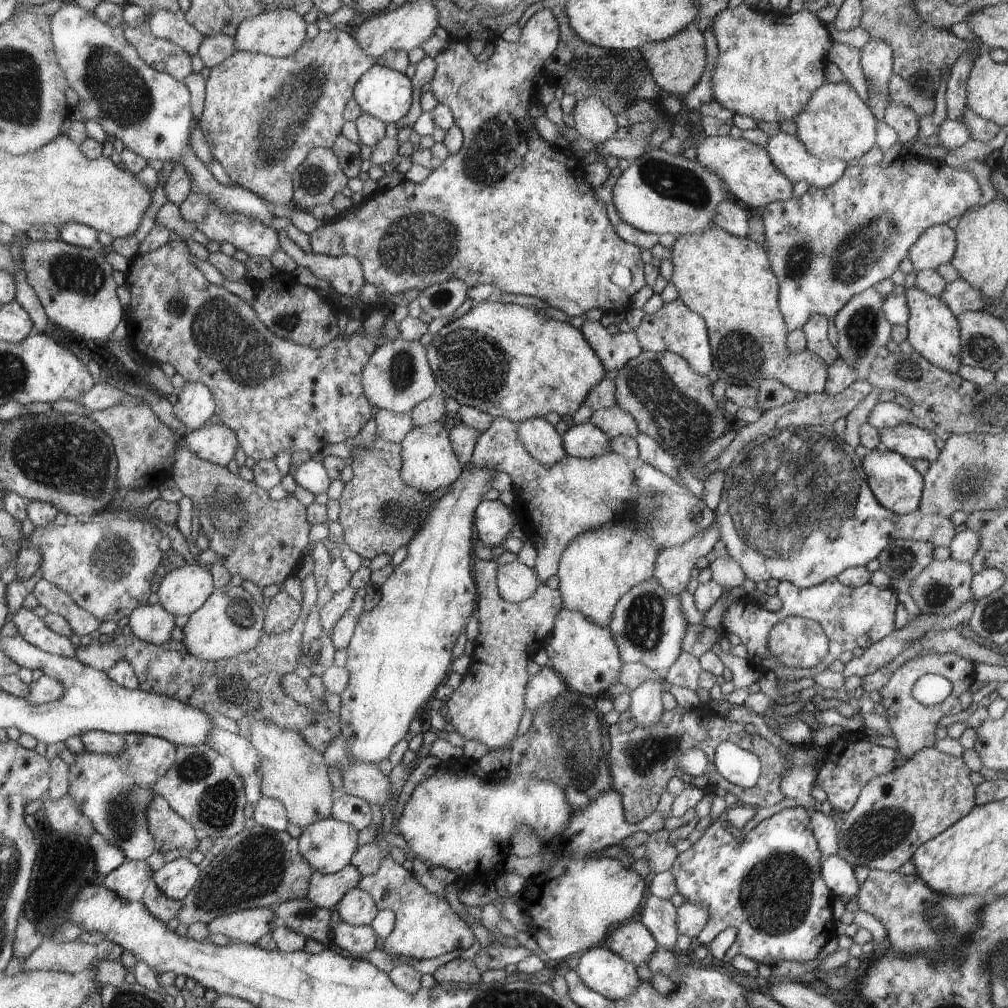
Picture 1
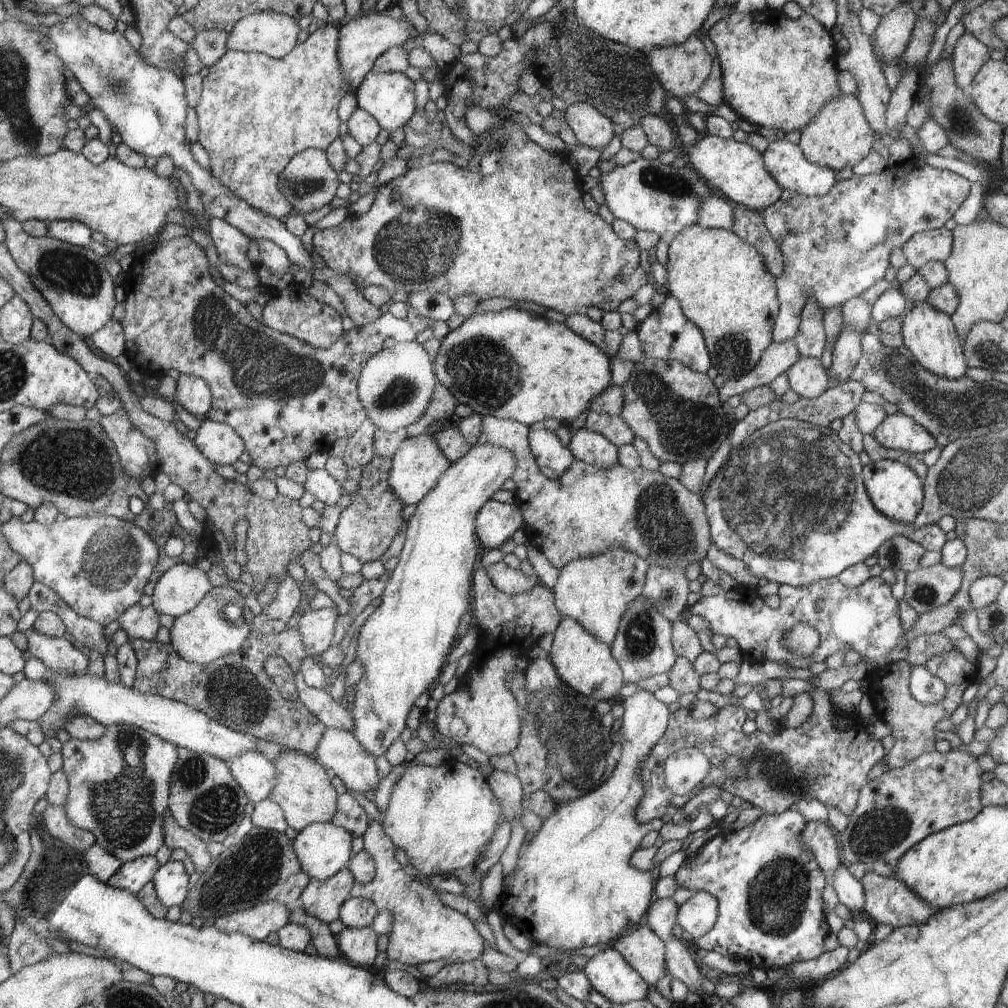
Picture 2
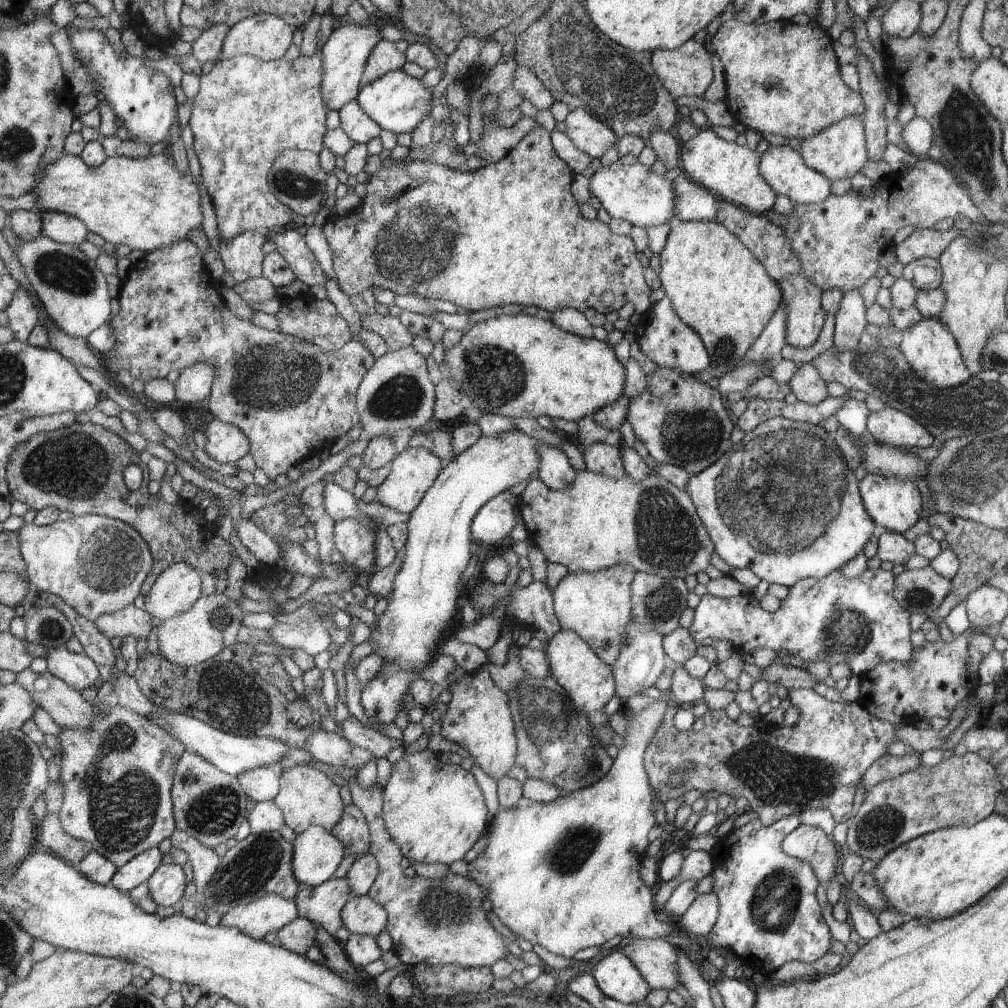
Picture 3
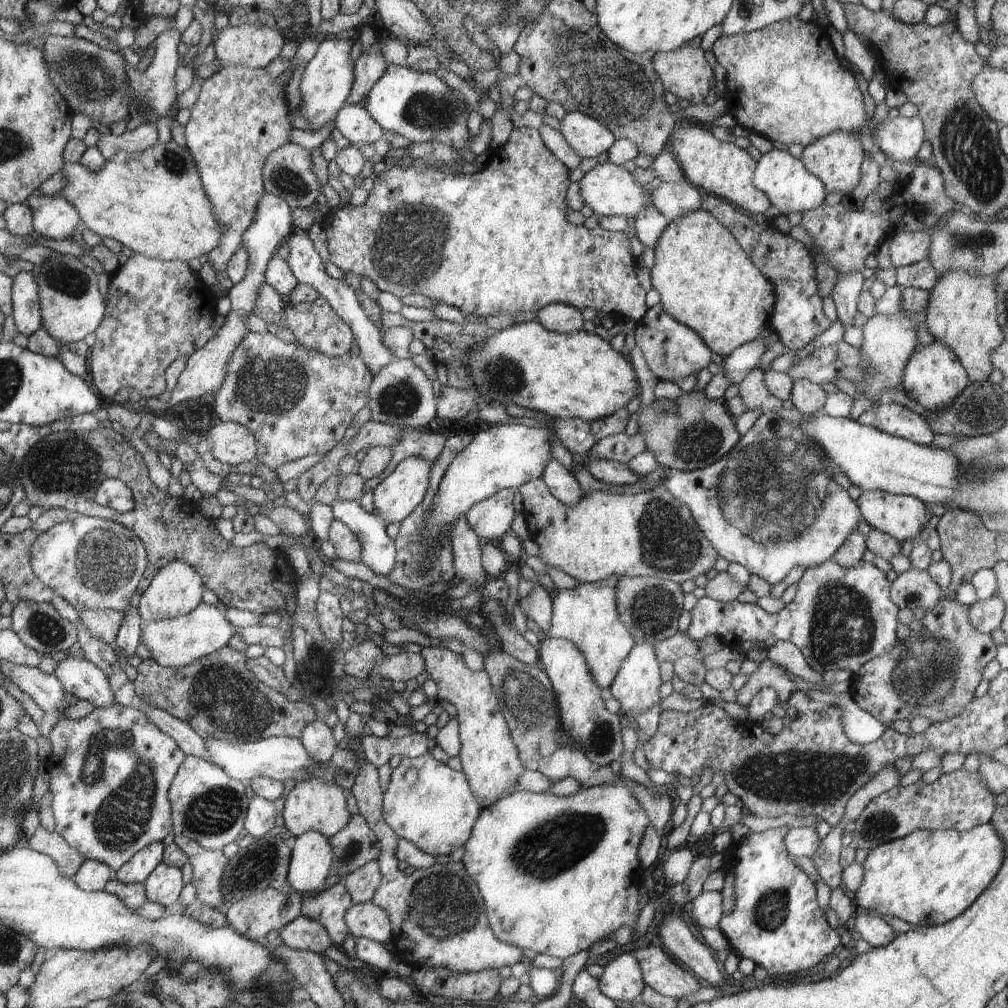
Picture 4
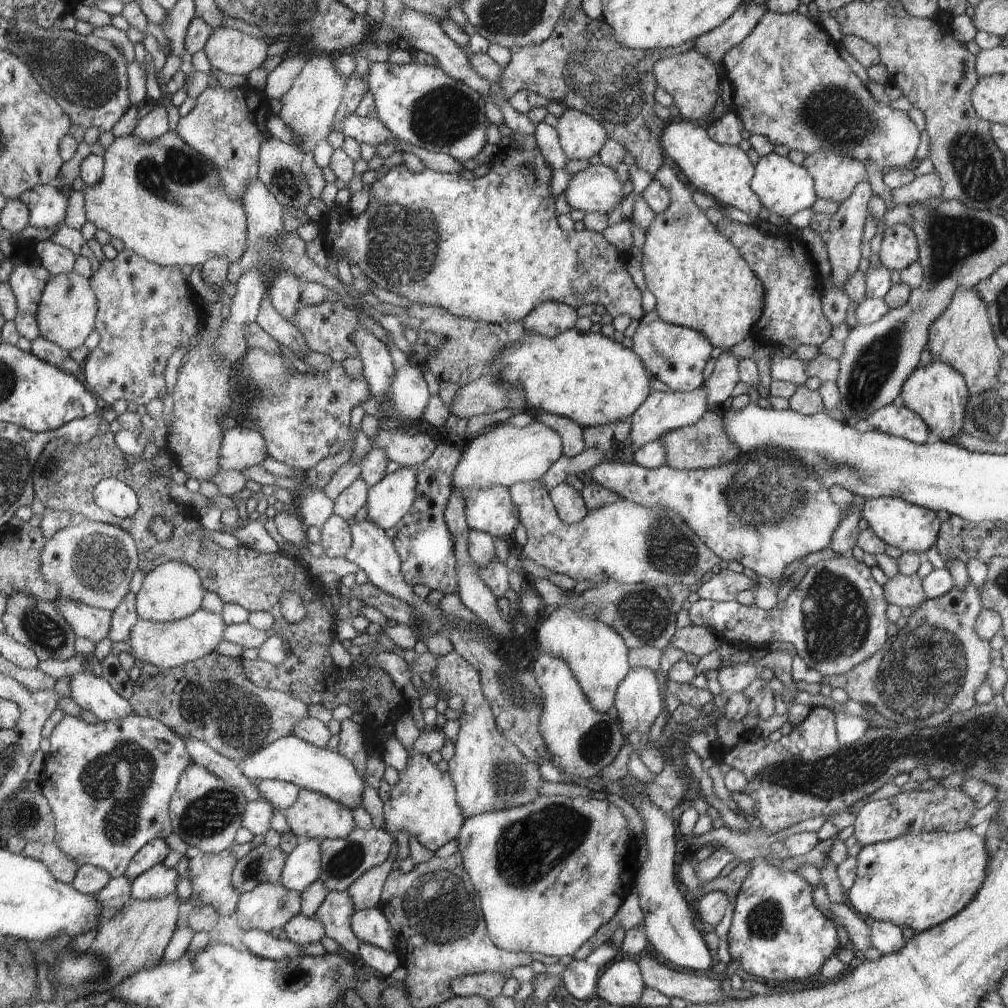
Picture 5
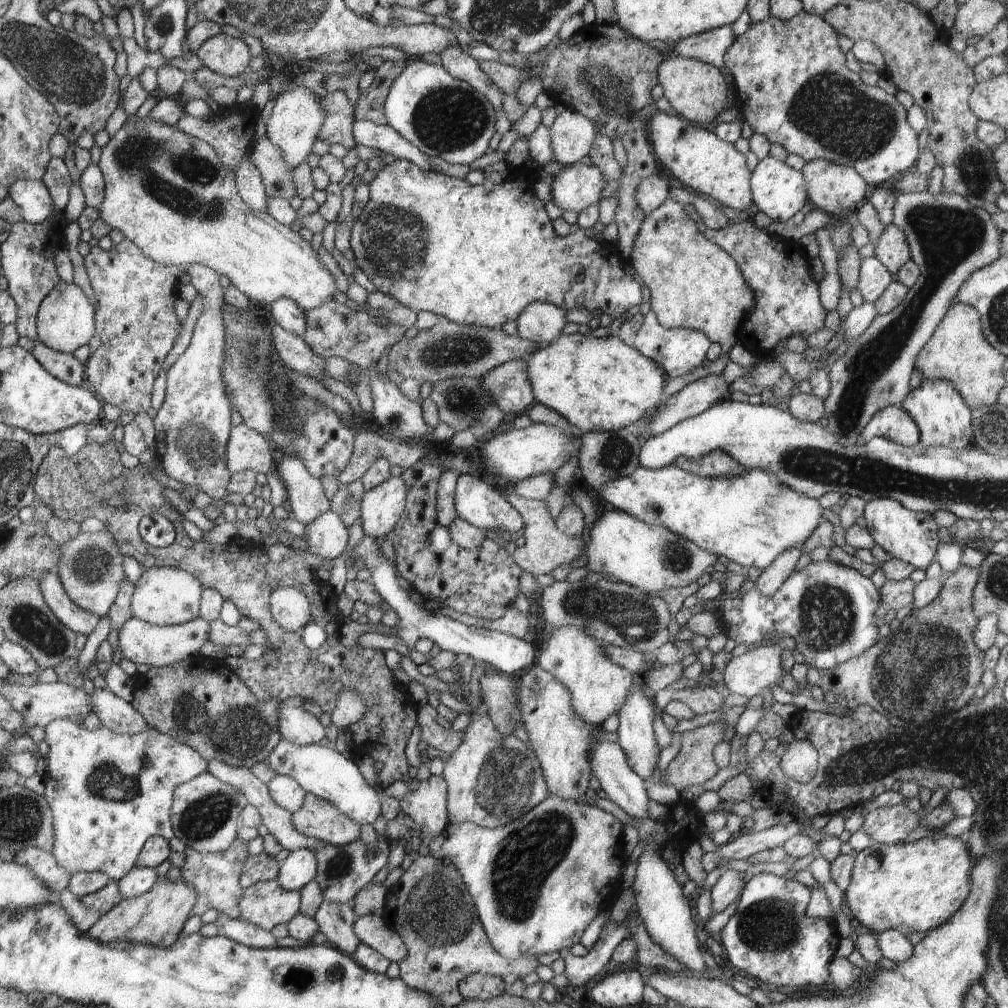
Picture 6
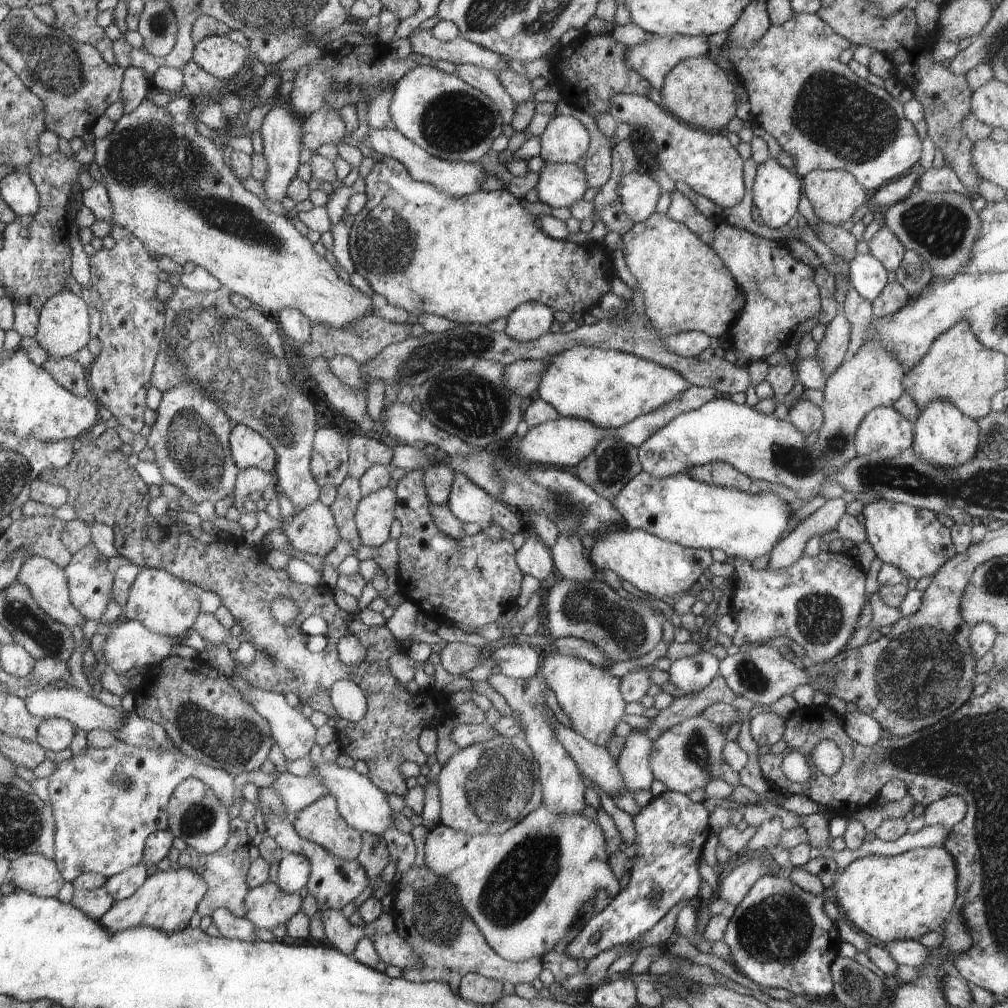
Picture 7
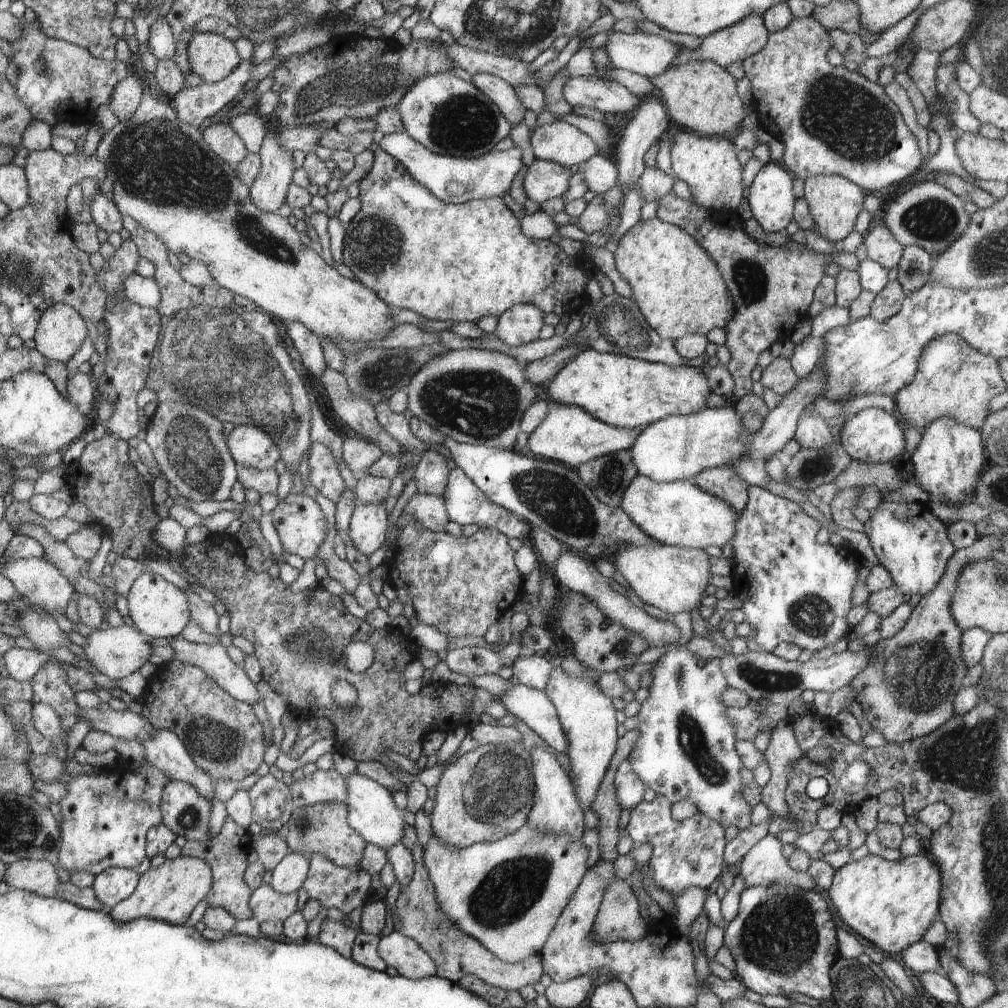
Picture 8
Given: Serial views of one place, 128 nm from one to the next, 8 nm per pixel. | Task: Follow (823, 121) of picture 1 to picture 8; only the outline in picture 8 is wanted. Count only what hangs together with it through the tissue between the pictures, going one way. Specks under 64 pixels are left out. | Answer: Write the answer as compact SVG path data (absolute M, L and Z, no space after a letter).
M838 174L810 176L804 182L804 191L801 194L809 207L808 213L816 222L816 232L821 238L826 238L832 244L846 238L856 225L858 212L862 211L864 190L848 178Z

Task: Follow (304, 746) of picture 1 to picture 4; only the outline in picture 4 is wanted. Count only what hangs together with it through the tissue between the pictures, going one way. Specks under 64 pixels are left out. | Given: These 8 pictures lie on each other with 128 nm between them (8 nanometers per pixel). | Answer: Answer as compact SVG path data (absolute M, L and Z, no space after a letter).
M308 779L295 784L286 792L283 819L285 826L295 837L311 830L322 833L328 839L345 829L351 821L349 808L346 808L346 796L340 785L322 779Z

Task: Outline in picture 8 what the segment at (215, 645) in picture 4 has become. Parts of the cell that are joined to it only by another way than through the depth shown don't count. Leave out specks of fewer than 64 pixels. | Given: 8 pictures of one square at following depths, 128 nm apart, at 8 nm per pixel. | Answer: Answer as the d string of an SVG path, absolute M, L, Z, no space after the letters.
M125 622L118 628L109 627L108 630L96 630L87 637L84 648L86 660L92 664L94 670L111 680L117 681L129 677L148 660L151 655L152 644L146 642L146 636L137 630L130 622Z

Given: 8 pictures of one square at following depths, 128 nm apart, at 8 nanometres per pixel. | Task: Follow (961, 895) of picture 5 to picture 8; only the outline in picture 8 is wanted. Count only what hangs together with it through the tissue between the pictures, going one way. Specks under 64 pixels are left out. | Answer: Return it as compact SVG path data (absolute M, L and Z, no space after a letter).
M921 854L898 860L868 855L836 871L826 894L845 928L898 957L910 944L923 940L924 932L941 913L942 872L938 864Z

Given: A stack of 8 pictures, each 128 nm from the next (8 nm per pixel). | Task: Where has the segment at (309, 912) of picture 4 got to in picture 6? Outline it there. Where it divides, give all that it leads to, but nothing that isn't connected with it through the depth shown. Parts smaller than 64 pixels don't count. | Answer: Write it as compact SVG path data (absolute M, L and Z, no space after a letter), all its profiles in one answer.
M323 901L313 917L320 927L319 931L326 936L329 942L338 946L338 950L346 950L346 954L354 954L361 940L353 929L354 921L358 916L350 906L350 902Z

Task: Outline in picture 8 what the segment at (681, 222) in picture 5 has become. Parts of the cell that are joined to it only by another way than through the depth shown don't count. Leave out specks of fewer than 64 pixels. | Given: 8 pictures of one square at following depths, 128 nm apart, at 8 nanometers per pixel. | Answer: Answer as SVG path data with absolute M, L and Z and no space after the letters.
M657 217L640 220L620 238L613 254L618 272L632 289L631 300L662 339L674 342L686 334L708 335L714 328L724 329L736 313L717 263L678 226Z

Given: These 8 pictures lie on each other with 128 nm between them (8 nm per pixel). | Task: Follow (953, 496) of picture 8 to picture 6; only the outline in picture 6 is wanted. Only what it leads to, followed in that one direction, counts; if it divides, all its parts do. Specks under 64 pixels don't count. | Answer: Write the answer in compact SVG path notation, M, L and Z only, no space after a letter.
M942 379L922 381L921 386L910 392L900 403L917 421L920 428L920 442L923 447L950 447L966 449L974 442L971 408L963 401L951 382Z

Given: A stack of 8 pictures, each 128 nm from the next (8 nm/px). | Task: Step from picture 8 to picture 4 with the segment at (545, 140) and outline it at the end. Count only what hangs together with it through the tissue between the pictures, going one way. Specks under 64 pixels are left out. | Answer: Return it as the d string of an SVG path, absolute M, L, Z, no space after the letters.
M580 111L566 113L559 131L581 159L598 157L614 144L609 127Z

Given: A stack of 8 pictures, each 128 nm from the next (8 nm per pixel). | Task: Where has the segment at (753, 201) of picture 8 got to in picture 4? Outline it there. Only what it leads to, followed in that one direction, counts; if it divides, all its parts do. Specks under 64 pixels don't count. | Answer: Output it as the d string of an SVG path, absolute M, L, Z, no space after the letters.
M772 149L764 153L756 166L753 177L753 185L764 194L769 195L769 201L777 208L779 214L790 214L792 212L804 212L807 210L818 210L824 204L824 198L828 191L825 183L821 181L805 166L801 159L794 158L787 150Z

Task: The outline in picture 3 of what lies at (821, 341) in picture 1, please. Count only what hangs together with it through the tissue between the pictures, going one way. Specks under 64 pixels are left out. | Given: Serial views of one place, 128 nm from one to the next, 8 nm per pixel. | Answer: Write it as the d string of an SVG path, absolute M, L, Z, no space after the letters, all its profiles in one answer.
M719 200L715 222L716 224L722 223L738 238L742 238L742 242L746 242L745 245L750 246L750 250L754 250L758 258L762 258L762 266L770 270L770 278L775 279L777 285L781 287L781 304L786 307L787 318L785 342L798 348L814 346L819 340L818 334L826 318L826 312L820 306L820 296L823 290L803 273L803 264L798 254L794 252L794 246L791 245L791 240L787 237L785 230L774 226L764 216L758 216L756 213L750 214L746 207L724 200Z

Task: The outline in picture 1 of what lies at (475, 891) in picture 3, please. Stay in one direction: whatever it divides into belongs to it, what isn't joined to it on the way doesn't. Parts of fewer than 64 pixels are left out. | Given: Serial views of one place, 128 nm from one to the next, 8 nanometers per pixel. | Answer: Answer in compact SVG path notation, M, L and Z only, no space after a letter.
M388 853L380 861L378 870L373 875L362 876L358 888L369 892L379 909L389 908L395 914L395 927L384 939L383 951L392 958L435 959L446 953L468 950L476 942L474 932L468 924L454 914L446 899L440 900L428 890L424 890L408 870L398 866Z

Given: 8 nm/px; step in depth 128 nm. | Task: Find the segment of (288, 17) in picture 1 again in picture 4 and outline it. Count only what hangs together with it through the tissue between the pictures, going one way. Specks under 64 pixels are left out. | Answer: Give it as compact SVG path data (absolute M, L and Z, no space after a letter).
M248 22L240 26L228 25L223 29L214 29L211 42L214 45L215 58L220 60L222 66L234 65L266 70L266 67L270 66L270 62L274 62L274 58L278 58L282 46L284 46L282 33L284 33L282 30L277 31L266 25L260 26L254 22Z

